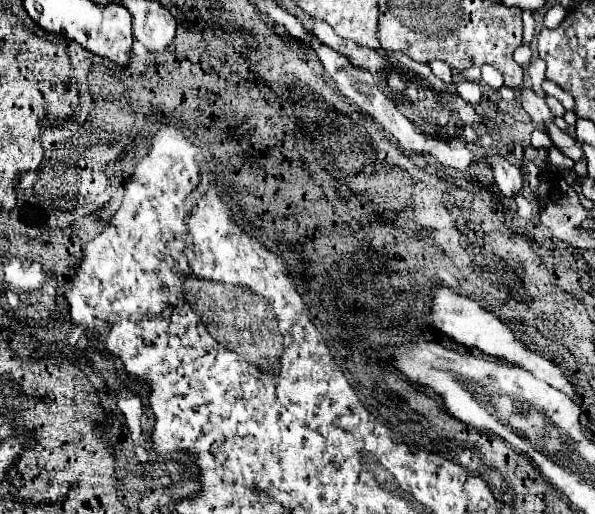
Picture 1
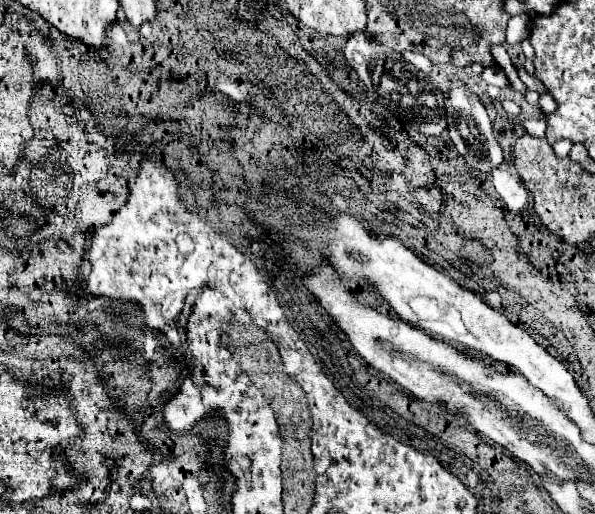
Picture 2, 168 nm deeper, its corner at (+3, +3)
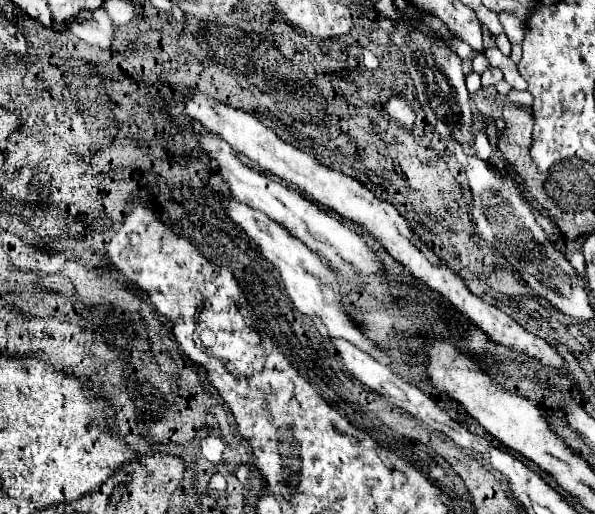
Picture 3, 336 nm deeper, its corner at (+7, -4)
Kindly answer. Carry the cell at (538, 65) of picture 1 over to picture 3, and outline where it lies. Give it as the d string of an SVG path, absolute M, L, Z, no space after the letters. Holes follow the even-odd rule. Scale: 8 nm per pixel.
M500 11L498 13L498 19L504 25L506 35L510 37L510 41L520 43L522 37L524 37L524 21L520 21L512 11Z

